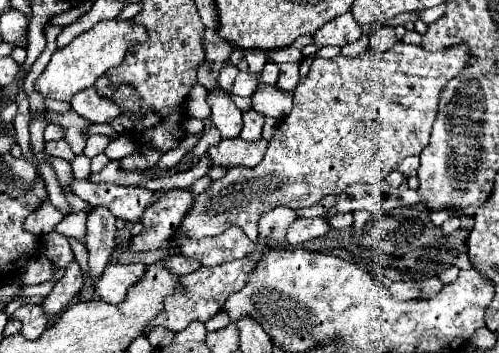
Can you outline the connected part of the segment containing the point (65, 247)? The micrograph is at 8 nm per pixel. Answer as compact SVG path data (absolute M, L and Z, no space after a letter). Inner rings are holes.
M51 231L43 237L43 247L47 251L47 257L55 263L57 269L67 267L75 259L71 245L69 245L69 237L59 235L57 231Z

